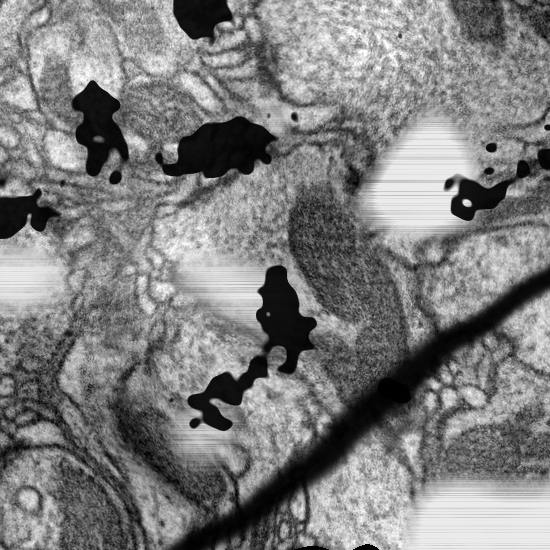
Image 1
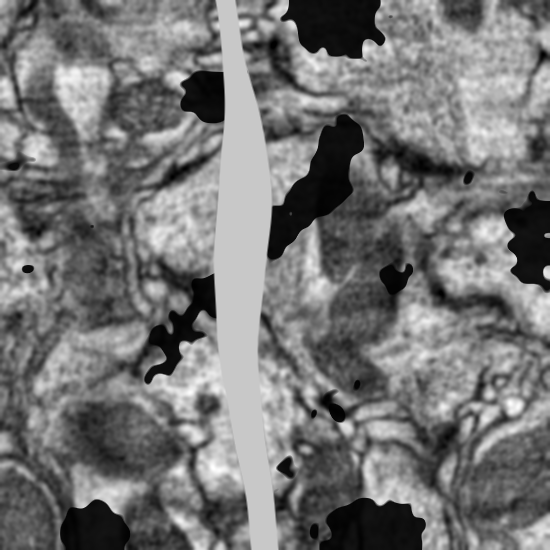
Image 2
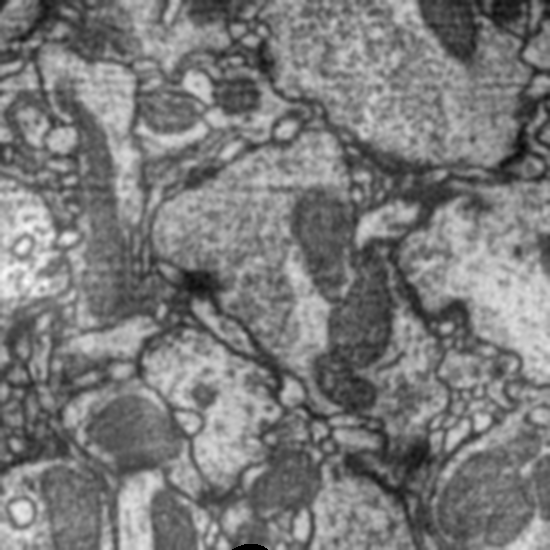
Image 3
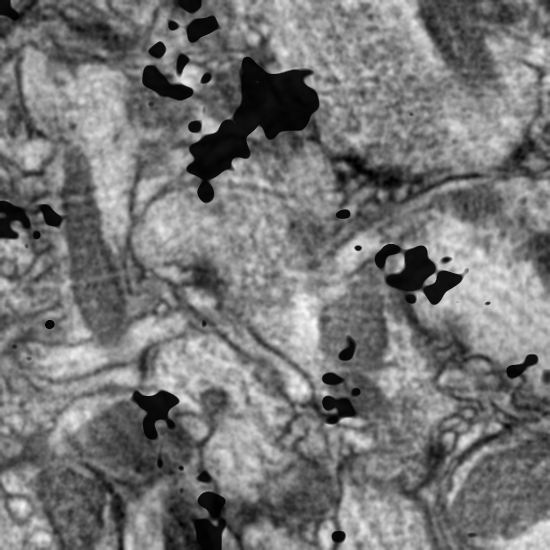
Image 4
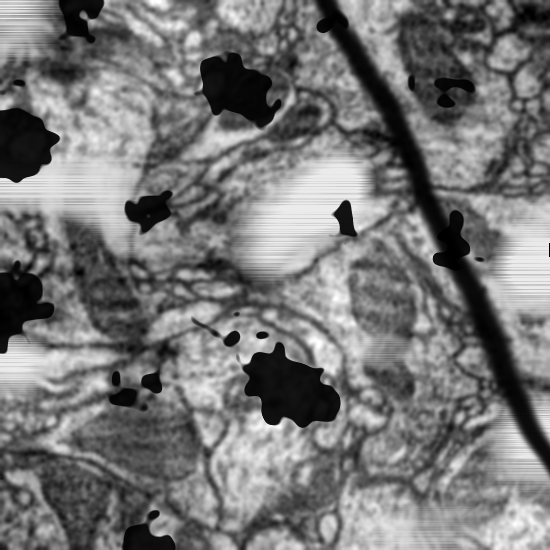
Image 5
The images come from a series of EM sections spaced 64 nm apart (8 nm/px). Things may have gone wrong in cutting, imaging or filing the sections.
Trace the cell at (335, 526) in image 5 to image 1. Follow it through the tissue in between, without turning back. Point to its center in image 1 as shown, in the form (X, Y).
(297, 505)

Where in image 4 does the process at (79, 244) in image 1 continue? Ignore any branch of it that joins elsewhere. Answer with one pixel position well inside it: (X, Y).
(44, 262)

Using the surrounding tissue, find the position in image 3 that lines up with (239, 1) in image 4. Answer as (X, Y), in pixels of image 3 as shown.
(239, 6)

